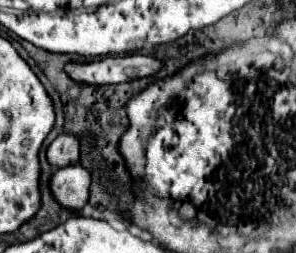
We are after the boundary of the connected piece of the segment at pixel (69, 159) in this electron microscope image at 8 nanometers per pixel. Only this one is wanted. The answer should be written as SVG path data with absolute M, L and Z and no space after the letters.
M61 134L49 148L47 148L47 160L57 166L71 166L79 162L81 156L81 138L75 134Z

